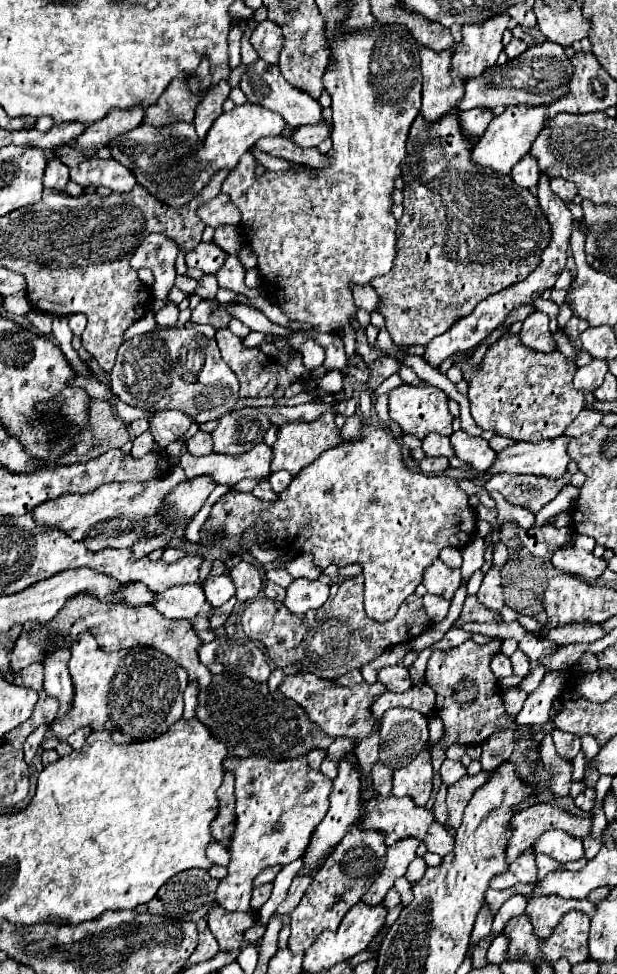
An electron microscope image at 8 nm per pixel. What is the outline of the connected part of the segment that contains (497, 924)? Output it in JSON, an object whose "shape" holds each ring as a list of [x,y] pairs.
{"shape":[[[513,895],[509,901],[503,903],[503,907],[499,909],[499,913],[497,913],[495,919],[493,919],[493,937],[499,935],[499,931],[507,925],[507,921],[509,921],[513,915],[519,915],[519,913],[525,911],[527,903],[523,903],[523,901],[525,901],[525,899],[523,899],[521,895]]]}

